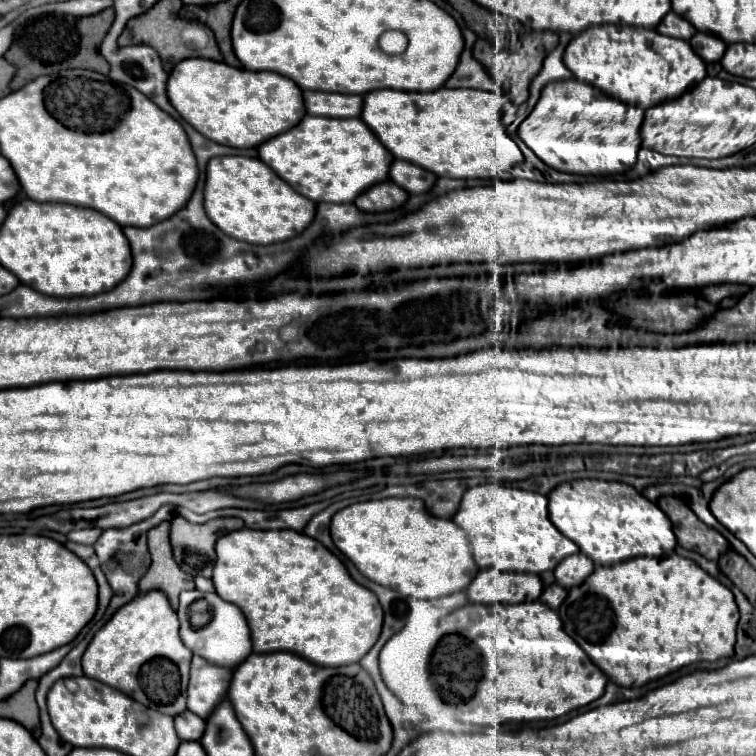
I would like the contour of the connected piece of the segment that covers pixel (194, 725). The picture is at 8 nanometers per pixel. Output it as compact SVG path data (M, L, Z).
M186 711L178 717L174 717L176 733L182 741L200 741L204 733L204 721L200 717L194 717L194 713Z

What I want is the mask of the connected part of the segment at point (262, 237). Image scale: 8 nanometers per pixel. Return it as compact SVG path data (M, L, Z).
M214 157L206 169L206 215L226 235L252 245L272 245L300 235L316 215L316 203L296 193L266 163L252 157Z

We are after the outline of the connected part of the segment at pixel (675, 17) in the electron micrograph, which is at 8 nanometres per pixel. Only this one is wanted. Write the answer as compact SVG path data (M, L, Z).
M670 11L670 13L660 21L660 25L656 27L656 31L658 31L658 33L666 33L668 37L678 37L678 39L690 39L690 37L696 33L694 25L690 25L690 21L686 21L684 17L680 17L680 15L674 13L674 11Z

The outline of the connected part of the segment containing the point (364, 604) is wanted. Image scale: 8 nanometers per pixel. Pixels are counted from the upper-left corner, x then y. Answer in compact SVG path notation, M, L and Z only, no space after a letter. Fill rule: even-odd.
M240 529L240 531L232 531L226 533L218 539L216 543L216 565L214 565L214 587L216 593L224 599L230 601L234 605L238 605L242 609L242 613L246 615L246 621L250 625L250 637L252 637L252 645L256 653L272 653L272 651L290 651L296 653L304 659L308 659L310 663L316 663L320 667L340 667L340 665L350 665L350 663L358 663L374 645L374 641L378 641L378 633L382 629L382 607L378 605L378 599L374 597L374 593L370 593L370 589L358 585L346 571L344 563L332 555L320 541L314 541L312 537L306 537L304 533L298 531L252 531L252 529Z

